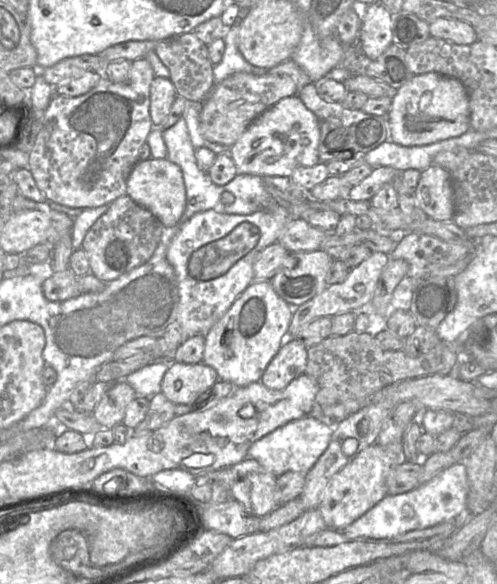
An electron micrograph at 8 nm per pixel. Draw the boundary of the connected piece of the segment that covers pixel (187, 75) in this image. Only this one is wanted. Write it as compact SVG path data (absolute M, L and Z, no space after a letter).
M193 32L184 33L159 41L153 50L170 72L178 96L187 101L200 101L214 87L213 64L208 54L208 46Z

